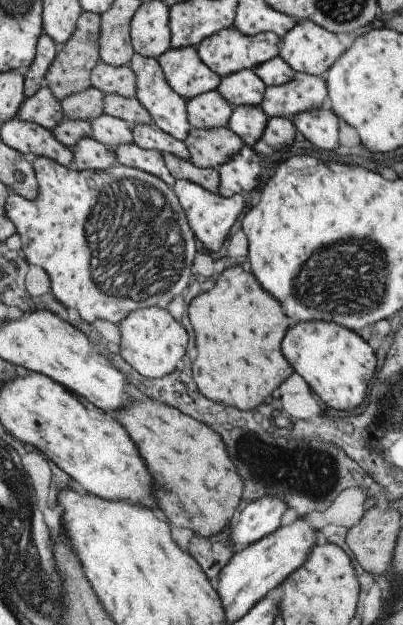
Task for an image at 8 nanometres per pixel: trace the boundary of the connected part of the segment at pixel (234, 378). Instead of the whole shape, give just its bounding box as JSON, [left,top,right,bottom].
[187,266,293,411]

